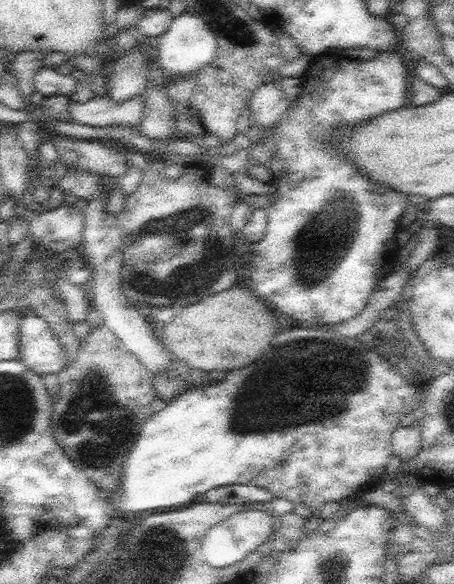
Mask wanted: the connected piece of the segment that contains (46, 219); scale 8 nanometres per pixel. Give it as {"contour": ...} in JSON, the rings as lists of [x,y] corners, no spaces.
{"contour":[[[75,204],[42,210],[31,215],[28,224],[34,245],[39,243],[56,253],[70,248],[83,250],[83,212]]]}

